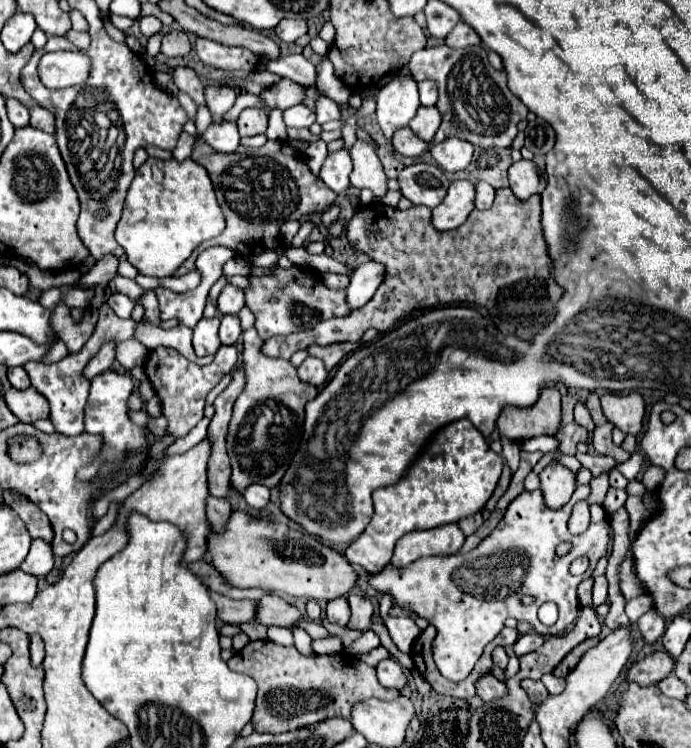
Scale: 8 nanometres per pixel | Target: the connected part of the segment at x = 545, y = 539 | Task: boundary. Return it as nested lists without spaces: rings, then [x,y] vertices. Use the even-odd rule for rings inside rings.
[[[578,485],[568,505],[554,511],[546,507],[540,489],[522,491],[508,505],[496,529],[470,553],[424,557],[406,569],[394,569],[388,565],[382,573],[370,575],[370,585],[382,593],[390,591],[402,609],[414,611],[418,617],[428,619],[430,625],[436,627],[438,635],[432,643],[432,651],[438,671],[450,681],[462,681],[480,659],[482,649],[500,633],[508,617],[532,623],[534,631],[540,635],[560,635],[574,623],[581,608],[576,587],[582,579],[592,575],[598,559],[608,553],[610,541],[608,513],[596,503],[590,505],[588,529],[582,535],[572,535],[568,531],[568,519],[574,503],[588,499],[588,495],[590,485]],[[564,541],[574,547],[566,557],[556,557],[556,547]],[[580,555],[590,559],[590,567],[584,575],[574,577],[568,569]],[[526,593],[536,597],[532,605],[522,605],[522,597]],[[546,601],[556,603],[560,611],[560,617],[552,627],[542,625],[536,615],[538,607]]]

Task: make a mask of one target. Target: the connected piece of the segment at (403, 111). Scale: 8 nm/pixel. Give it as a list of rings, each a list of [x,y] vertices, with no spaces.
[[[398,75],[388,81],[376,97],[378,125],[382,127],[386,139],[392,139],[396,129],[406,127],[418,107],[418,87],[410,75]]]

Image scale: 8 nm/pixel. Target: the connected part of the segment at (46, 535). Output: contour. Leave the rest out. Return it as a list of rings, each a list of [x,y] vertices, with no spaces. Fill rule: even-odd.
[[[6,491],[4,493],[4,501],[12,505],[12,509],[20,515],[20,519],[26,523],[26,529],[30,533],[32,539],[44,539],[44,541],[52,541],[52,527],[48,517],[24,495]]]

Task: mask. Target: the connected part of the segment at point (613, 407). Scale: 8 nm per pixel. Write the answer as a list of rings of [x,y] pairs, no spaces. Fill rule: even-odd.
[[[632,391],[628,395],[618,393],[606,393],[600,397],[602,411],[608,421],[612,421],[622,433],[638,435],[644,425],[644,413],[646,405],[640,393]]]

